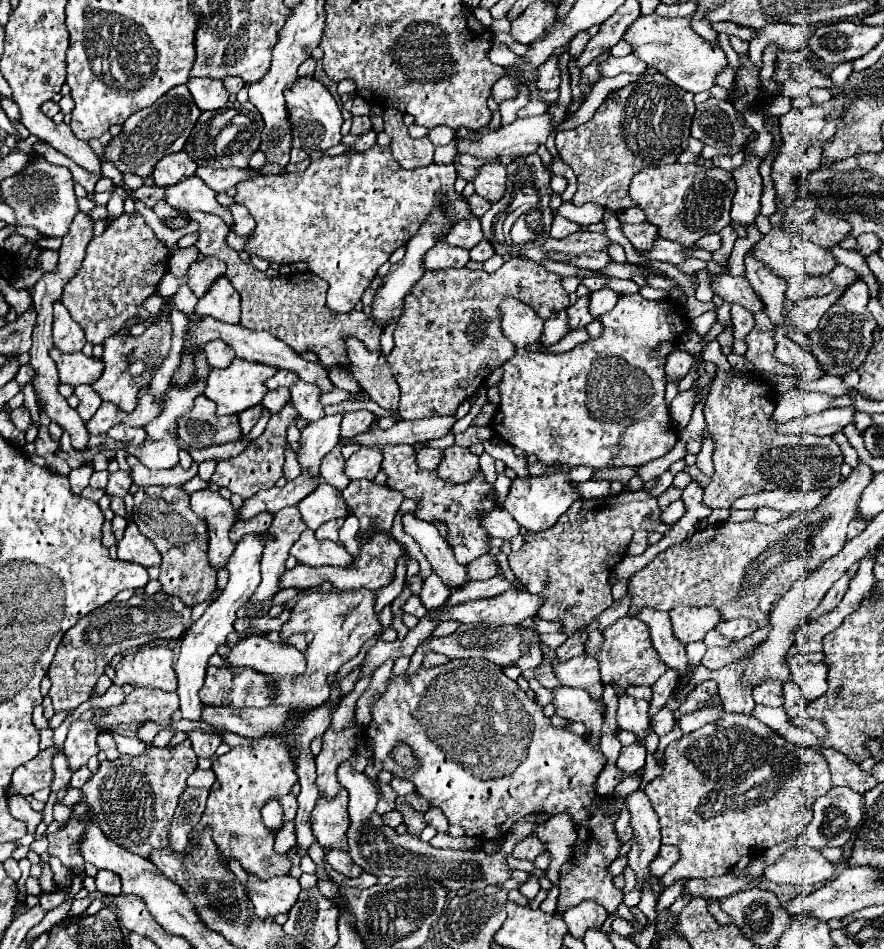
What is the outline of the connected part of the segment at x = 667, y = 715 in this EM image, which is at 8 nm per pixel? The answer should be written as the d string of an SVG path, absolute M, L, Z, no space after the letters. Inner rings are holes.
M665 706L651 720L653 730L658 736L669 733L675 725L673 714Z

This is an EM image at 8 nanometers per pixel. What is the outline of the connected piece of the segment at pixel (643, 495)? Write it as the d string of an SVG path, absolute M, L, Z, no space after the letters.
M645 490L621 492L597 500L581 498L553 528L527 534L523 548L509 554L509 566L531 594L547 598L537 616L543 620L557 620L563 624L565 634L575 634L597 614L607 610L613 604L609 574L625 556L631 536L637 530L664 534L671 528L661 522L660 512L657 500Z

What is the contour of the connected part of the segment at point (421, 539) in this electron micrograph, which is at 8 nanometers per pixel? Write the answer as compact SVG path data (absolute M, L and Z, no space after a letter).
M411 512L403 516L403 526L405 526L405 532L421 546L421 552L427 556L435 574L443 580L445 586L461 588L465 586L465 582L469 582L467 568L463 564L457 564L453 550L441 538L439 530L433 524L415 518L415 514Z

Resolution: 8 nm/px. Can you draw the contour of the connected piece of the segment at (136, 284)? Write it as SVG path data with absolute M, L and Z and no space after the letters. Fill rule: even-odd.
M123 212L101 236L89 242L83 266L65 286L61 304L65 304L73 320L85 330L91 344L103 344L105 338L119 334L131 318L137 316L137 322L149 318L143 302L157 292L157 284L169 268L167 264L169 248L153 234L143 216Z

